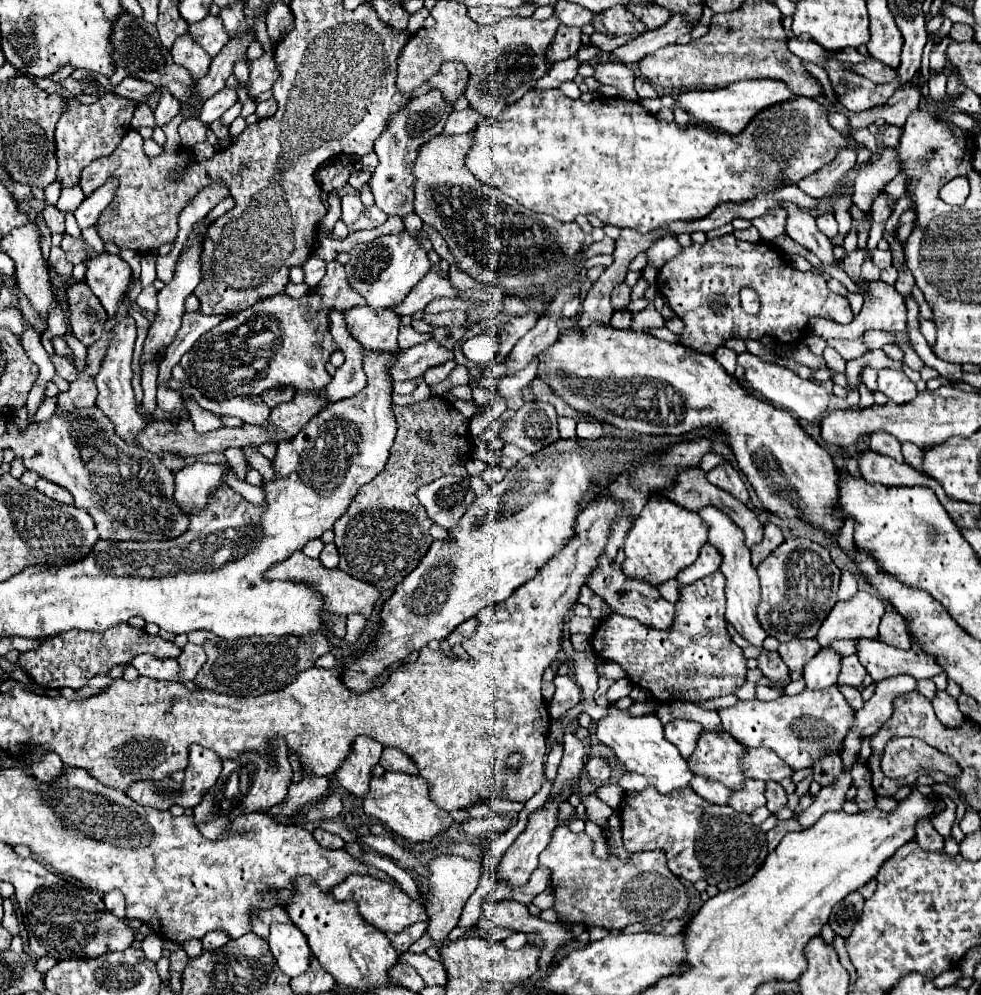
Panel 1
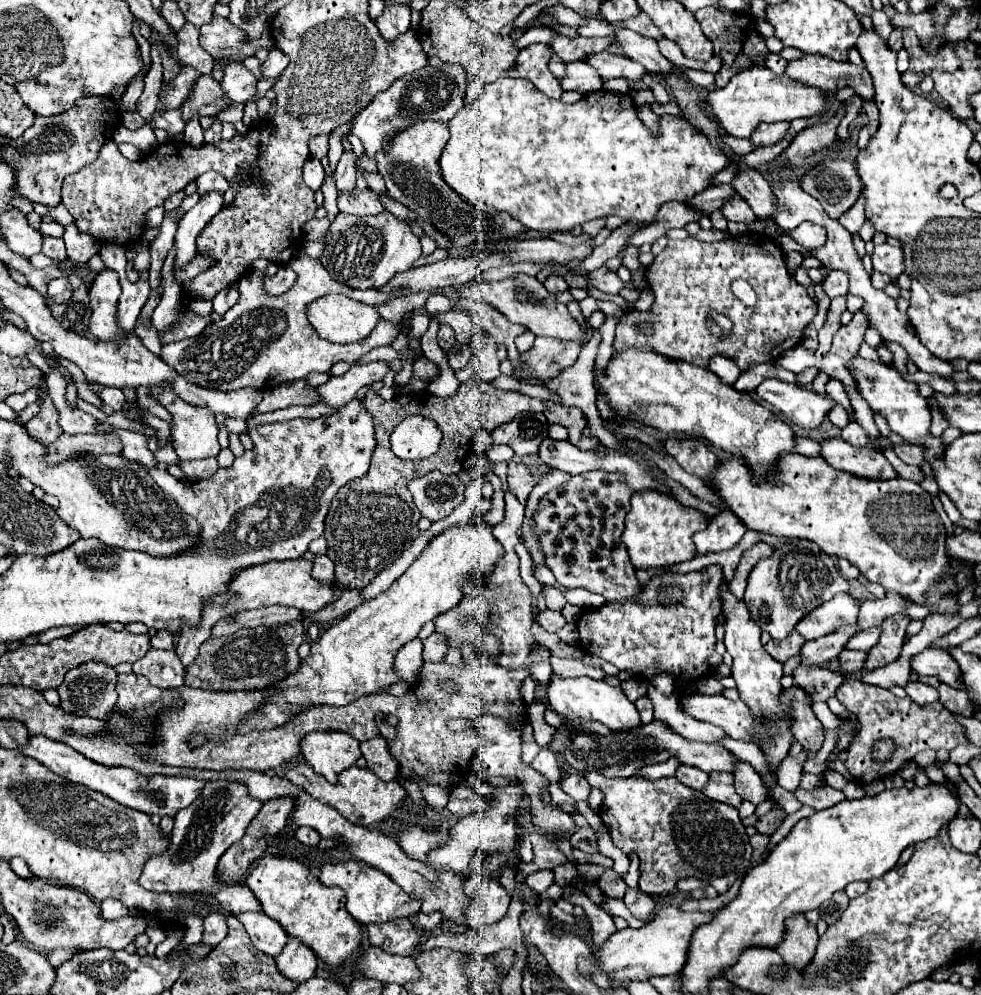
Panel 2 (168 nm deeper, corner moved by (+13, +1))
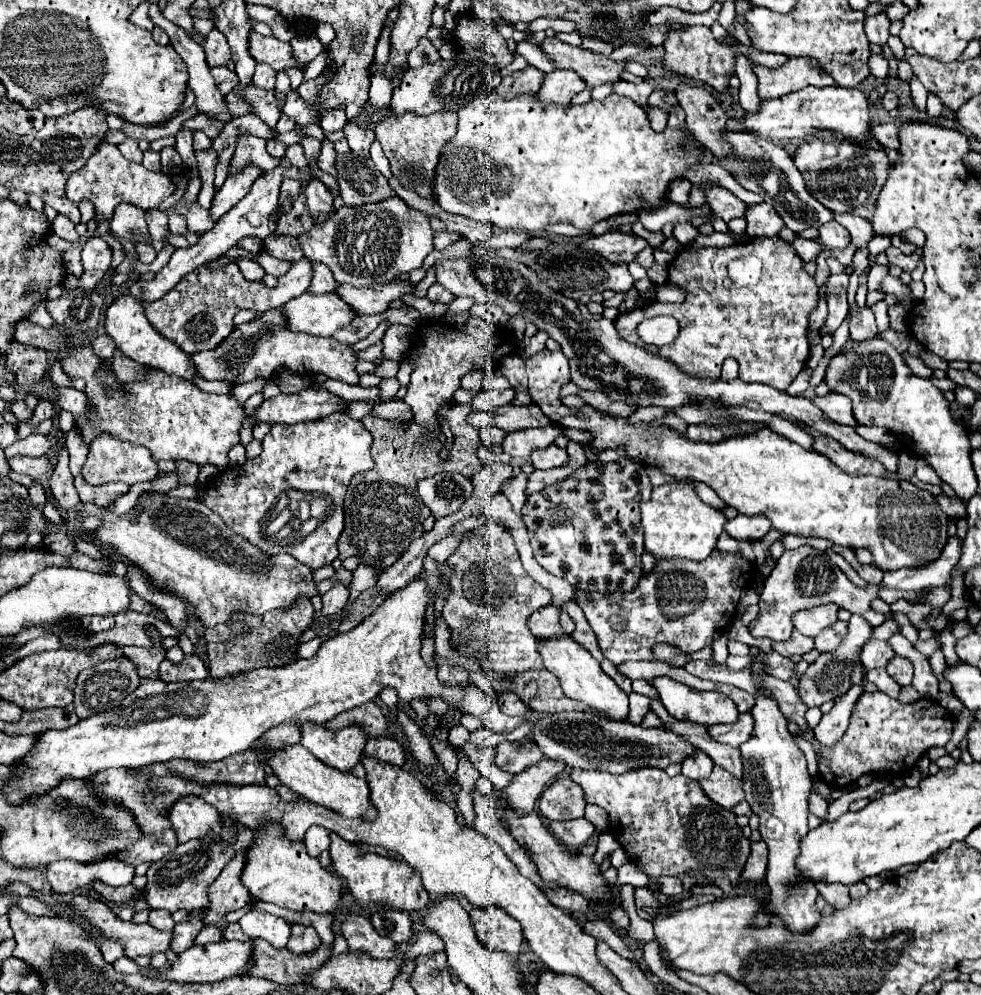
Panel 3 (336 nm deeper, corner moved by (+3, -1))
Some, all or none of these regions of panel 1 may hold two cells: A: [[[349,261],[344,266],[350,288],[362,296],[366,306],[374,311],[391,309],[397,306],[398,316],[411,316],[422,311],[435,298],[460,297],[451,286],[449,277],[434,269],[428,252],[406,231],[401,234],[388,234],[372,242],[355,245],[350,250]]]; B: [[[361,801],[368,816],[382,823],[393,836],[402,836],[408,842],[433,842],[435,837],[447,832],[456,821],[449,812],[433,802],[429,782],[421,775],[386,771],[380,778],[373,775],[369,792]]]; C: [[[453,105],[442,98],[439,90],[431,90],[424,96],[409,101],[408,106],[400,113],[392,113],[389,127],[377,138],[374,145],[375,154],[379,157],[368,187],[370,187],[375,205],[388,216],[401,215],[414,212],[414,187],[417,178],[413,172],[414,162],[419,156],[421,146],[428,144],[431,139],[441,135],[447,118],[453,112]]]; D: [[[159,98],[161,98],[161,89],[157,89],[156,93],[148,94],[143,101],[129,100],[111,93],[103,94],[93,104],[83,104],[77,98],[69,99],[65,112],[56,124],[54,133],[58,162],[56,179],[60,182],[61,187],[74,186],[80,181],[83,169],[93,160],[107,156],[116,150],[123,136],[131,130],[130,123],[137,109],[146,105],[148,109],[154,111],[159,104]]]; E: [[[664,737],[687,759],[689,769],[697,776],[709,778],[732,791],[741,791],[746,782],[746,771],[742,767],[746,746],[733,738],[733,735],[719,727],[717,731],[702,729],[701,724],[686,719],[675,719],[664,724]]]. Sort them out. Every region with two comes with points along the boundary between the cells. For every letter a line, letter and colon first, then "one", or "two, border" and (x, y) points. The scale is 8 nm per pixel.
A: two, border (433, 269), (408, 292), (400, 304), (396, 305)
B: one
C: one
D: one
E: two, border (702, 729), (697, 736), (694, 749), (688, 759)

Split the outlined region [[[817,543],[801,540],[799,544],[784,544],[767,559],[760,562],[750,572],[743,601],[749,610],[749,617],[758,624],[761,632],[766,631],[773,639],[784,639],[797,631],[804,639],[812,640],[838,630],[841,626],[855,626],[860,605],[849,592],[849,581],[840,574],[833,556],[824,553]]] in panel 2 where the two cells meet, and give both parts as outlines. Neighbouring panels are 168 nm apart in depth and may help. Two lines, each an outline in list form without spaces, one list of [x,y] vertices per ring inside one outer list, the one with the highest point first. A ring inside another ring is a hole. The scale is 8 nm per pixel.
[[[801,540],[795,545],[784,544],[779,550],[775,550],[772,556],[757,562],[754,570],[750,572],[743,601],[748,607],[749,617],[758,624],[761,632],[768,632],[773,639],[788,637],[789,633],[795,631],[797,622],[800,622],[813,609],[829,601],[832,596],[849,593],[849,581],[840,574],[837,562],[832,559],[833,556],[824,553],[816,544],[808,540]]]
[[[836,594],[797,622],[795,631],[807,640],[823,637],[841,626],[855,626],[859,609],[850,594]]]

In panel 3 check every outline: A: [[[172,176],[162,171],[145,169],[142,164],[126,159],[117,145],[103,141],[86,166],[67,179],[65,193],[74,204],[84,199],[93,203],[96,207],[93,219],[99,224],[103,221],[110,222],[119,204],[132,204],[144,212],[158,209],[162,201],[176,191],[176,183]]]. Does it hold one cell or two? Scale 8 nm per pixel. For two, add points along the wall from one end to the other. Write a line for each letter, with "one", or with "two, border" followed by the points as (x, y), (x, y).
A: one

